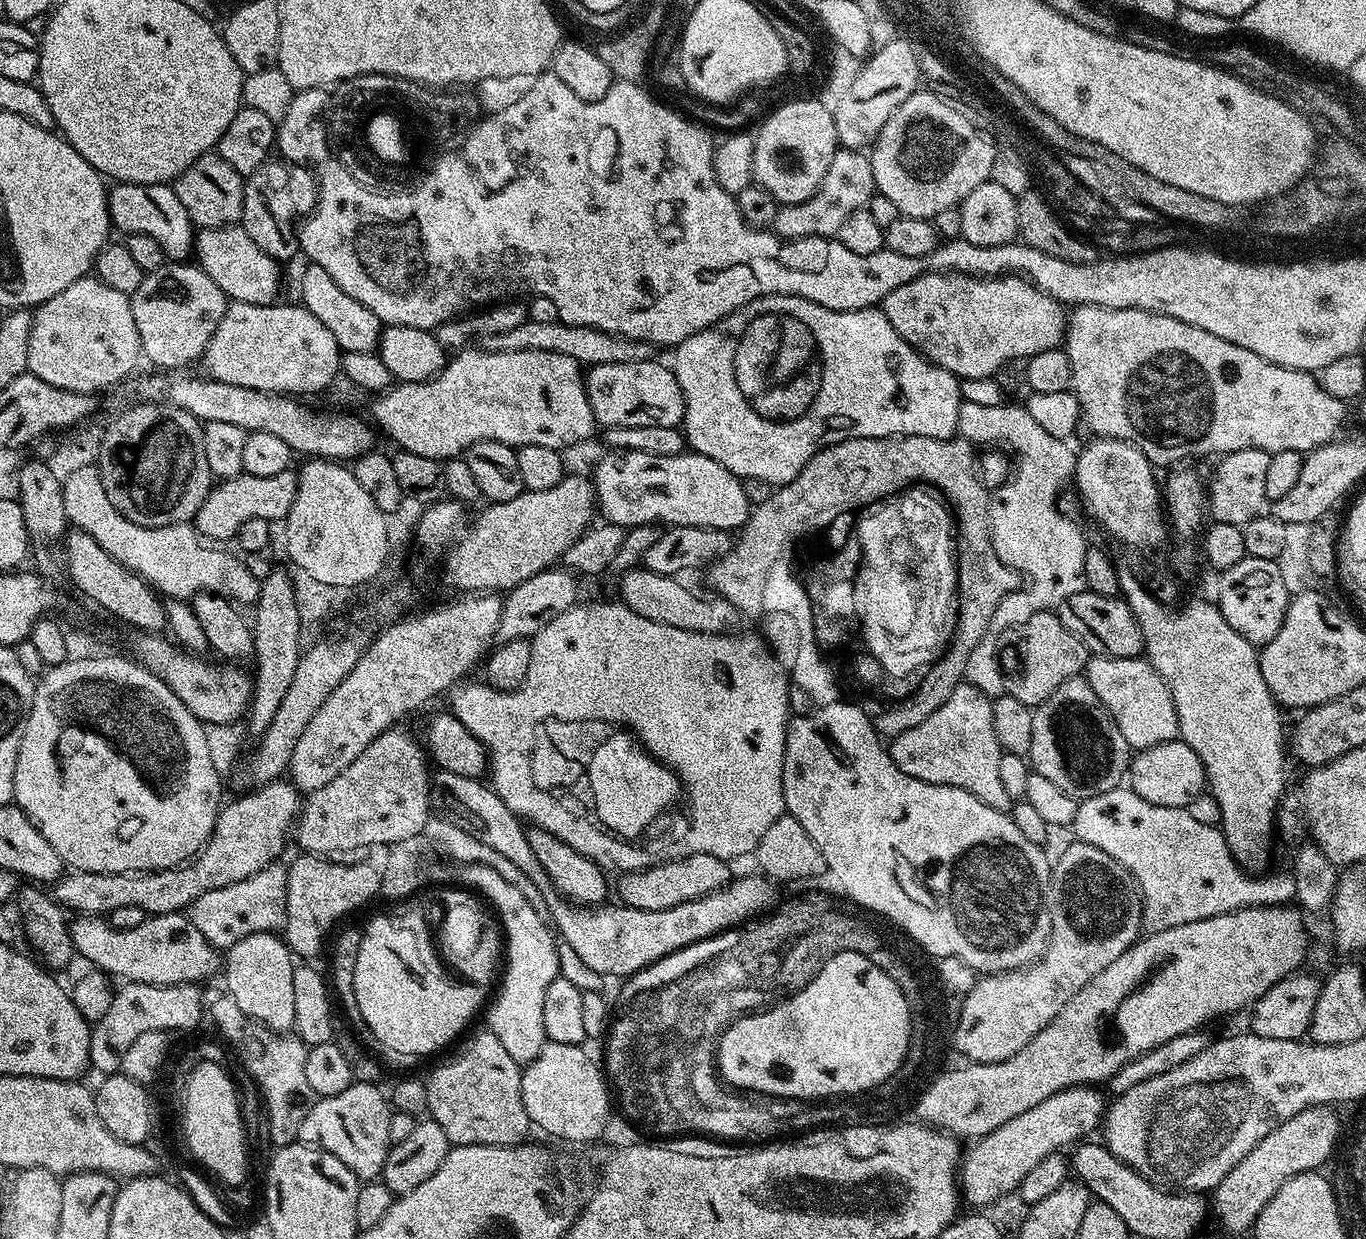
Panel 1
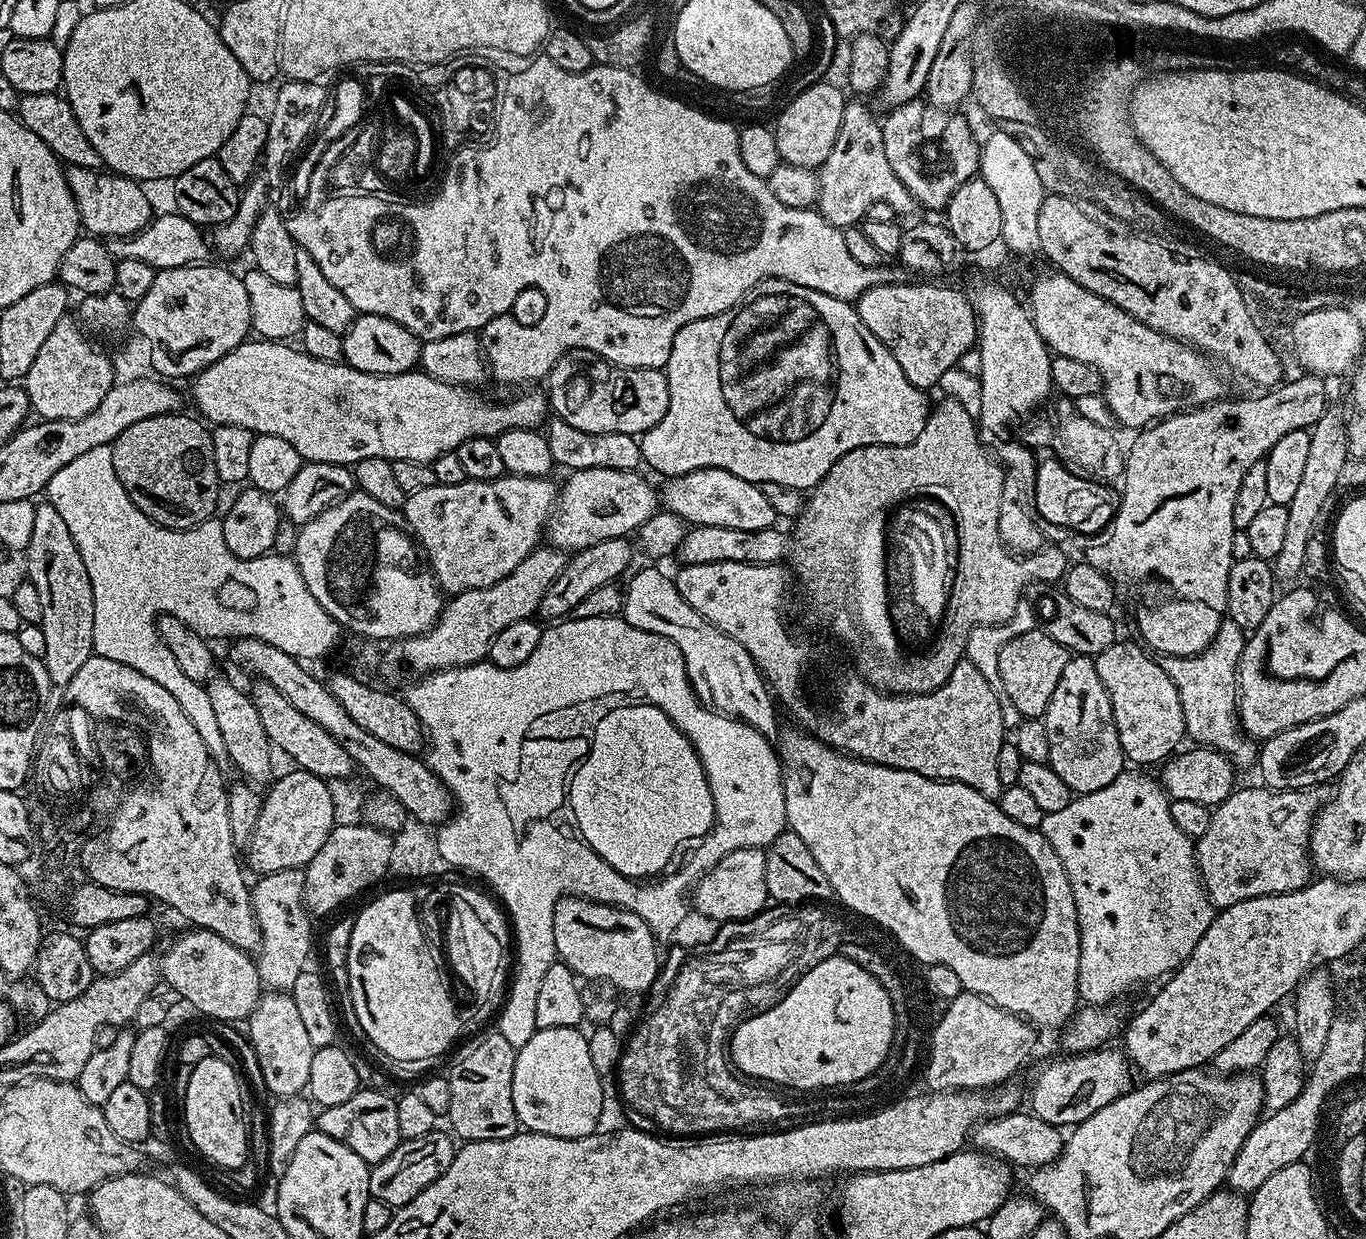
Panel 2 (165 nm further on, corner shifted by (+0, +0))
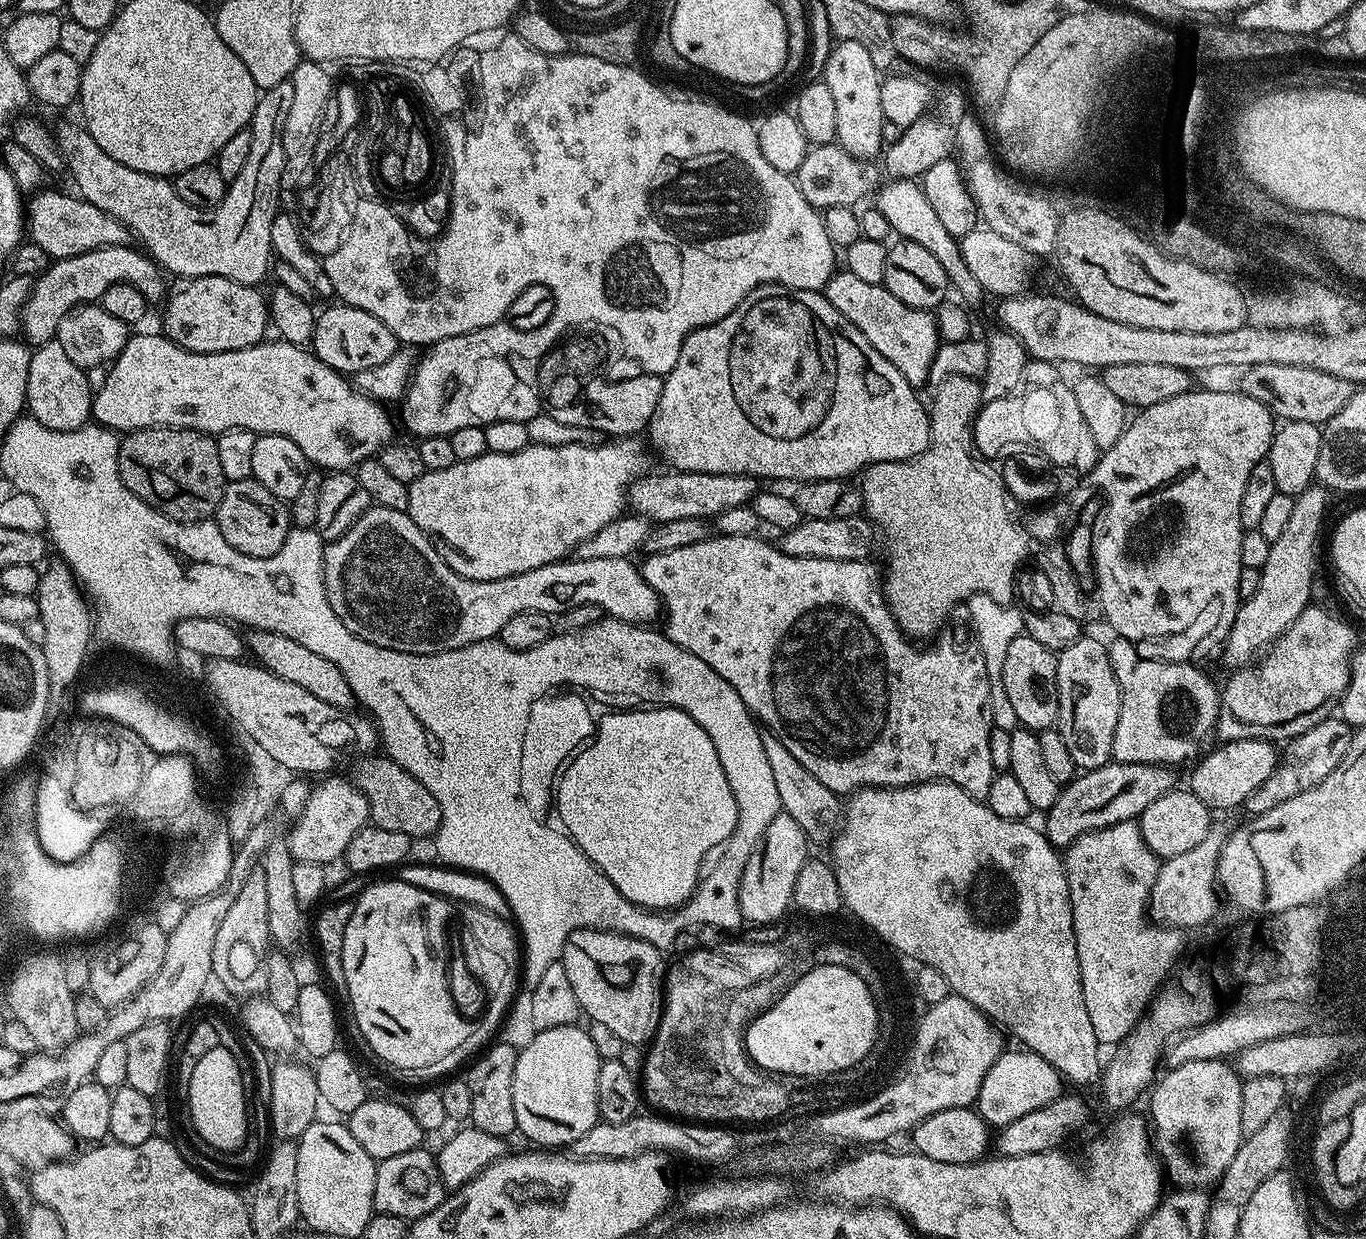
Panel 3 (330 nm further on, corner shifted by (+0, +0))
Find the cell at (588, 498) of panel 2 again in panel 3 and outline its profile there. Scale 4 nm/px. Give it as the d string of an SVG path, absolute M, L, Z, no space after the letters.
M664 470L661 476L649 474L635 480L628 488L626 500L633 513L656 524L674 522L674 518L708 520L734 506L748 504L758 491L756 484L751 476Z

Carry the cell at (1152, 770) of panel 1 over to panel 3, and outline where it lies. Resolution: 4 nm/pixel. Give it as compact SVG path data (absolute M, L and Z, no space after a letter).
M1226 740L1196 763L1187 787L1210 810L1247 805L1250 794L1270 778L1278 766L1277 745L1271 740Z

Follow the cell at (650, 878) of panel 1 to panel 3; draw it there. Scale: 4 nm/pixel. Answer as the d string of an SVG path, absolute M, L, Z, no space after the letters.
M781 810L774 822L766 826L766 834L762 834L758 846L754 846L740 879L740 914L749 925L775 924L784 920L784 911L792 904L798 870L802 870L804 863L810 859L808 848L810 841L802 826L798 826L798 822L784 811Z

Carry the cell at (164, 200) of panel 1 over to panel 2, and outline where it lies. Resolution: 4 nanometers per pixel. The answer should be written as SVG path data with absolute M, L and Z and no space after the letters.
M67 165L64 177L74 194L78 206L80 223L85 233L97 238L119 238L141 232L154 219L152 204L144 193L143 183L131 180L129 176L117 176L108 170L83 168Z

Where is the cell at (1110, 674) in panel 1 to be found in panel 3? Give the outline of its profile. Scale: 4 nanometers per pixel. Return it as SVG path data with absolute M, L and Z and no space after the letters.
M1113 639L1108 644L1108 657L1112 663L1118 682L1120 683L1120 713L1118 714L1118 726L1114 730L1114 746L1112 747L1112 760L1117 764L1166 764L1169 766L1177 766L1176 764L1184 764L1187 760L1195 761L1197 757L1205 751L1204 739L1208 735L1217 731L1220 722L1220 695L1221 689L1215 684L1206 673L1200 668L1195 668L1195 663L1176 663L1174 661L1147 660L1138 656L1138 650L1135 643L1131 640Z

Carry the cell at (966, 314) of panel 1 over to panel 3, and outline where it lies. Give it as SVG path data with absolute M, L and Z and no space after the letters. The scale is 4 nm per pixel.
M846 270L833 272L822 291L830 306L834 306L842 318L858 326L866 342L870 342L870 346L874 346L874 350L878 350L878 354L882 354L882 358L886 358L912 388L920 390L923 384L929 383L930 366L942 343L936 317L929 309L906 306L906 302L894 298L883 284L865 282Z

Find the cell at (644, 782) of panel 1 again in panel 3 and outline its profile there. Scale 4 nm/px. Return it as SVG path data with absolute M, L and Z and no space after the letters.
M681 709L677 712L636 712L636 716L612 716L612 720L604 720L604 728L600 728L600 740L596 740L596 748L588 748L588 752L584 752L584 756L580 756L576 764L572 764L568 776L564 776L564 788L560 788L560 812L564 812L564 820L568 820L568 828L572 828L572 834L582 836L582 830L604 832L600 834L600 844L612 844L611 882L614 882L617 890L631 904L639 904L645 910L676 910L687 904L695 893L706 857L715 853L723 840L730 838L738 818L734 790L730 790L730 782L726 782L726 770L722 770L722 762L718 762L718 750L714 750L710 734L706 734L702 726L692 724L692 720L686 719L686 716L680 716L680 711Z

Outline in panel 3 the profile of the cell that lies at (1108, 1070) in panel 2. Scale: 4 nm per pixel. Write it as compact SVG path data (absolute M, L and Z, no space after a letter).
M1005 1050L1000 1057L986 1070L986 1078L982 1078L982 1086L978 1090L978 1096L974 1105L980 1117L993 1129L1005 1128L1010 1122L1030 1114L1030 1110L1038 1110L1050 1102L1054 1102L1062 1095L1062 1077L1046 1058L1042 1058L1037 1052L1019 1050L1011 1052Z

